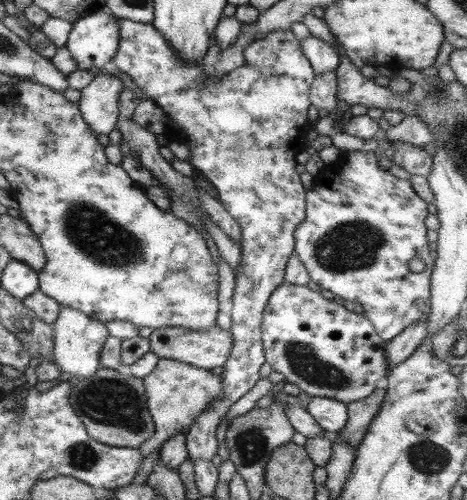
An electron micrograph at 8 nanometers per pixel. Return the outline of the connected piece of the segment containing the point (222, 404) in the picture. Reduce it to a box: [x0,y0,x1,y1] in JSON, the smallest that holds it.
[111,19,314,461]

